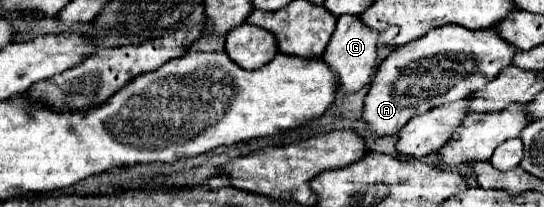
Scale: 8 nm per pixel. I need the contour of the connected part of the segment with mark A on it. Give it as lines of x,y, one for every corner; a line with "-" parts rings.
460,25
432,29
420,39
396,47
382,61
366,95
362,119
378,137
398,133
414,115
464,99
488,85
504,67
512,65
516,53
518,49
506,43
496,27
484,31
472,31

